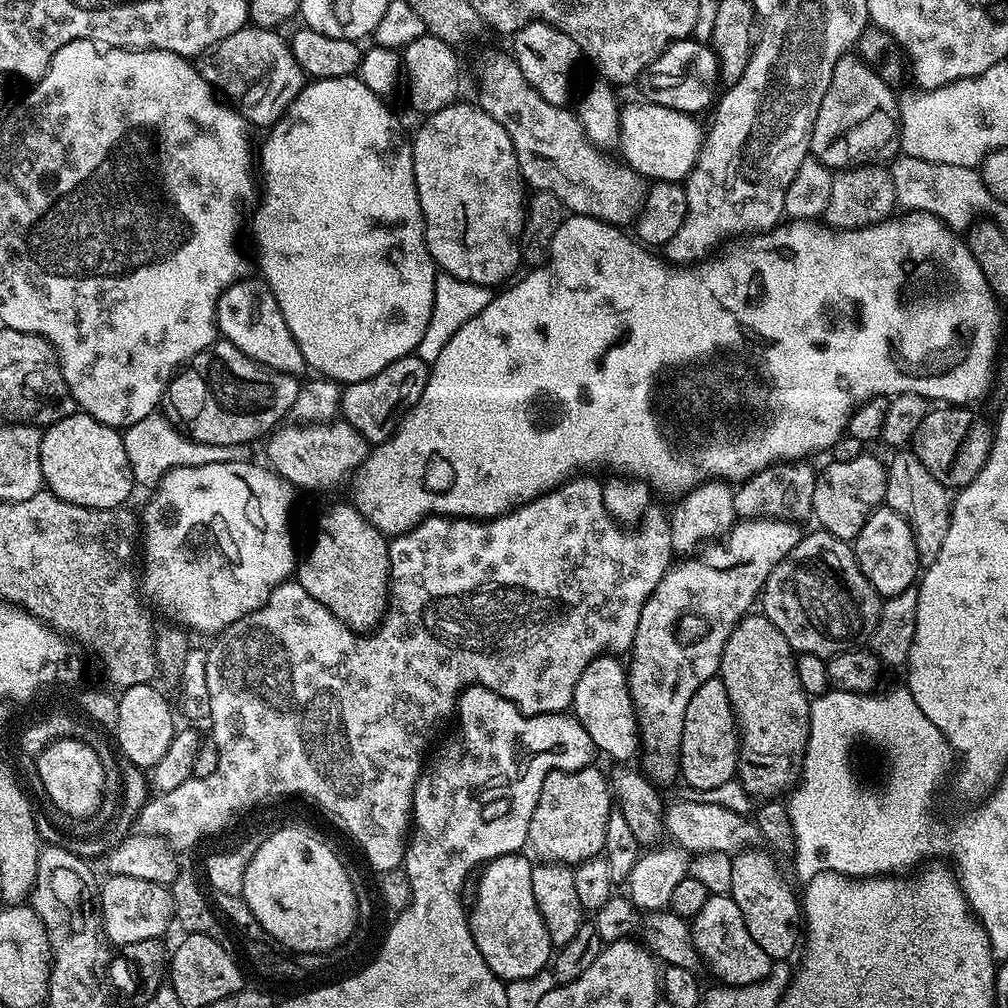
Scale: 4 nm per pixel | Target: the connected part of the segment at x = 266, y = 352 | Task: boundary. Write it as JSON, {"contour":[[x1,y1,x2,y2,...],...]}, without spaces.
{"contour":[[263,278,252,279,234,281,220,296,216,307,219,335,238,346,238,350,254,362,297,378,303,377,303,372,306,372,304,355,294,334,290,334,290,326,286,326,286,318,282,318,282,310,278,310,278,302,270,286]]}

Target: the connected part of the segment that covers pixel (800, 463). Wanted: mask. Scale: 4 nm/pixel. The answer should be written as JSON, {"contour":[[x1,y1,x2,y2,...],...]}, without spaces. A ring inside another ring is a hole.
{"contour":[[800,458,772,464,756,472,733,491,737,517,804,522,804,519,812,516,817,475,817,469,815,467,812,469,808,462]]}

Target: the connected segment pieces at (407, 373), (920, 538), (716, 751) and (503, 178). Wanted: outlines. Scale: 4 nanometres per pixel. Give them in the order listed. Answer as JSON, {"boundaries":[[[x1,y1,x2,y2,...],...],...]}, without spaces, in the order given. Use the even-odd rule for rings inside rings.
{"boundaries":[[[413,354,390,362,390,366,374,374,374,378,347,385,340,400,343,419,354,430,358,430,358,434,362,434,369,445,385,444,422,398,428,385,429,371,429,364]],[[896,450,892,454,892,461,889,459,886,464,888,477,886,478,884,504,893,508,898,514,902,514,902,518,906,518,906,522,914,534,914,546,918,550,921,565,933,564,942,550,942,542,946,542,946,530,950,526,952,517,953,497,950,495,949,489,944,488,942,482,938,482,938,478,934,478,934,474,930,474,930,470,926,470,926,466,922,466,922,462,918,462,915,452]],[[713,678,702,682,702,686,698,686,698,690,694,690,694,698,690,698,690,706,686,706,686,722,682,726,682,742,680,743,680,770,679,775,684,776,684,780,692,788,697,788,697,793,708,794,704,792,712,792,715,788,720,788,723,784,728,784,731,780,735,781,738,776,738,769,740,767,740,726,736,720,736,711,732,708,730,694,726,692,724,681,719,678]],[[475,103,447,104,442,110,427,113,423,120,424,125,417,130,416,136,414,132,410,143,414,158,414,182,418,186,424,215,424,237,437,269,475,284,500,286,511,281,517,275,516,267,522,264,520,235,524,232,526,215,526,181,520,175,510,134,506,134,504,127,494,122,494,118,490,118,490,114,483,112]]]}

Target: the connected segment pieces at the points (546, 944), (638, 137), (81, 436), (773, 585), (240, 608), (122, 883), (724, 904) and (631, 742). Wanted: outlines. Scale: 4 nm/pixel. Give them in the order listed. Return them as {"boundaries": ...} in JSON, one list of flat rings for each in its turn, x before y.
{"boundaries":[[[524,854,499,856,497,860,488,861,479,873,476,905,470,908,474,942,482,958,486,958,486,966,490,966,494,975,504,982,530,978,545,971,554,956,554,945,546,932,546,922,538,912,538,902,534,902,530,883,532,866,533,861,527,860]],[[625,103,620,110,619,151,624,151,623,163,639,176,652,182,684,182,691,175,704,145,705,129,695,115,679,112,661,104]],[[73,414,62,417,56,424,47,425,42,435,42,474,47,491,63,496,66,502,89,506,124,506,129,503,130,464,121,433,105,424,97,424,92,416]],[[815,530,801,535,798,546,770,574,762,593,762,614,786,638,793,653,814,654,831,658,843,652,857,651,872,639,874,630,880,621,882,597,870,586,866,574,856,561,853,545,846,540,834,538,829,532]],[[220,462,198,468,175,468,156,485,154,492,157,496,145,506,144,512,142,511,144,544,148,546,148,560,152,563,153,574,156,575,156,592,166,603,176,607,177,614,185,620,183,623,189,629,197,628,200,632,212,632,211,634,223,632,234,622,238,622,238,618,248,616,261,608,273,590,295,573,298,552,296,556,296,548,292,545,292,532,288,529,288,511,292,508,294,489,288,481,281,480,275,472,264,468,259,468,256,462]],[[116,875,105,879,101,890,98,890,98,908,101,917,101,929,105,939,123,948,130,942,140,942,163,937,163,933,174,918,174,902,171,891,162,884,146,882,145,879,126,878]],[[709,895,706,906,702,906,702,910,698,910,698,914,692,917,690,923,694,946,700,957,704,959,707,971,712,971,720,979,717,981,741,988,754,982,762,982,762,978,766,978,770,974,774,961,768,957,766,950,762,950,762,946,758,946,758,942,754,942,754,938,750,938,750,930,746,930,746,918,742,914,742,910,738,910,738,902,734,902,731,895]],[[612,654,599,656,592,660,586,670,582,670,582,678,578,678,578,686,574,686,574,698,571,711,577,720,590,734,592,745,597,753,609,756,612,762,628,762,636,750,641,747,642,739,638,731,636,705,632,702,632,691,628,688,628,673,623,663,619,664]]]}

